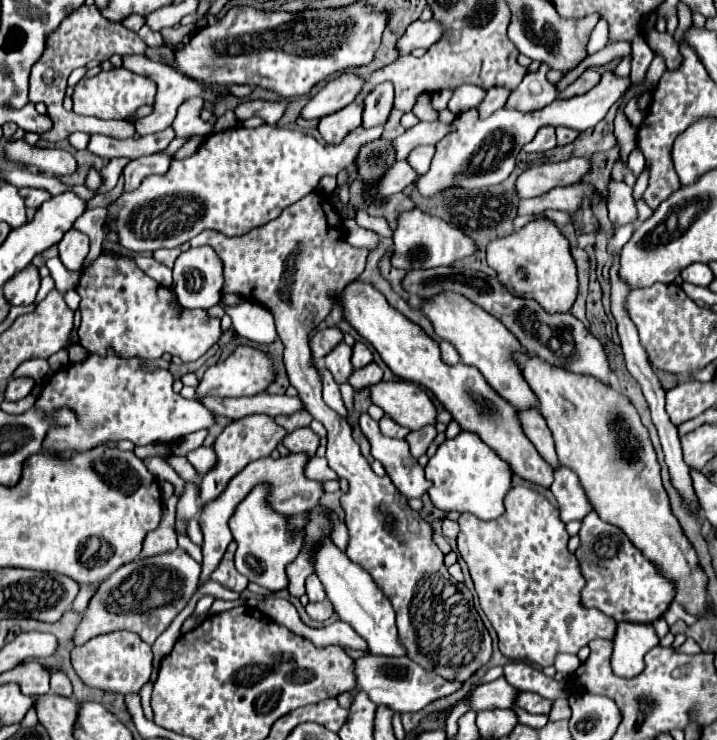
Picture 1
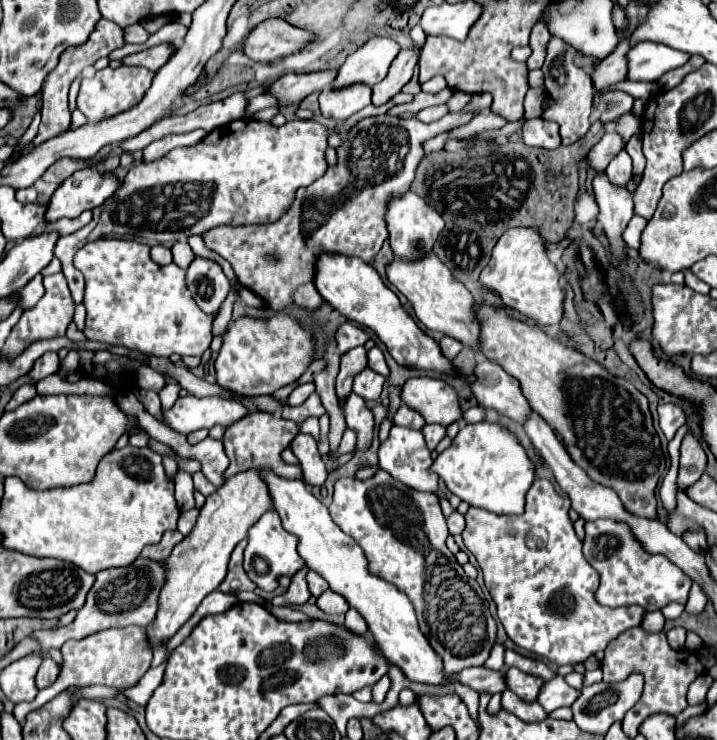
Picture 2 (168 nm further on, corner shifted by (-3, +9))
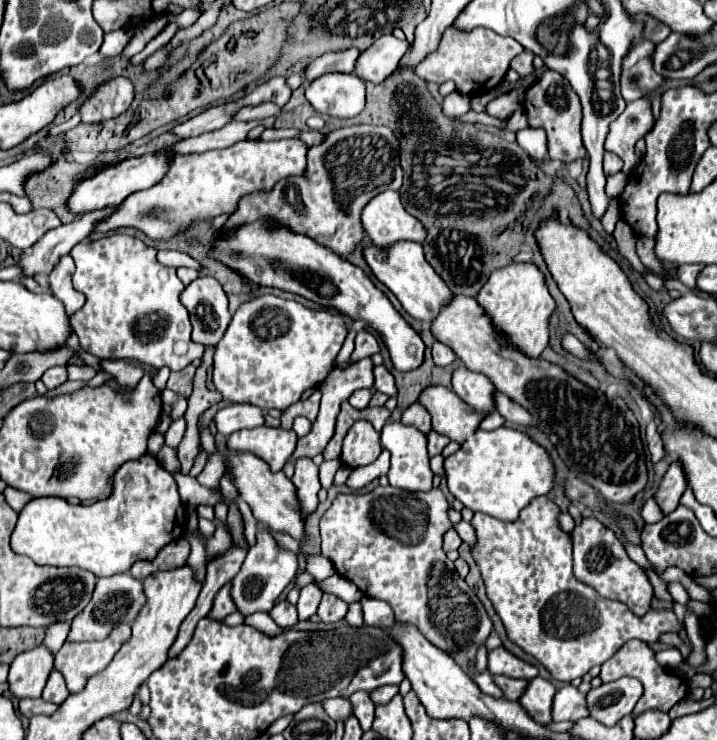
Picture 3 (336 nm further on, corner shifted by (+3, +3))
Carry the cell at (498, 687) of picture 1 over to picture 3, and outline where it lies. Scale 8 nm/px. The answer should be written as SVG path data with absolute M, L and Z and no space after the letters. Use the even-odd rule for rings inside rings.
M535 677L527 683L523 695L519 697L519 705L537 723L549 723L551 721L549 711L551 711L551 701L553 701L555 691L557 689L551 685L551 681L543 677Z

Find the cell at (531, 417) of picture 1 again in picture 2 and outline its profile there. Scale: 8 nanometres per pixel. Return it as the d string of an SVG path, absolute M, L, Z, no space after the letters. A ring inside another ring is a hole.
M479 361L473 369L473 381L469 385L473 399L485 409L493 409L513 421L525 423L531 413L527 399L523 397L519 383L499 369L493 361Z

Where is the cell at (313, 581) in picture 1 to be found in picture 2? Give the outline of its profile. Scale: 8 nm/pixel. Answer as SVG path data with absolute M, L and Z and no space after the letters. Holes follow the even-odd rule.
M307 571L307 585L309 585L309 591L311 591L313 597L319 597L329 587L327 581L315 571Z

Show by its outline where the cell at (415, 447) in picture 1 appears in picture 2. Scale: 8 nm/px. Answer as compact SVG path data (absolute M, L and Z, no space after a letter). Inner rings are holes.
M425 425L423 435L427 441L427 447L433 451L437 447L437 443L445 437L445 427L443 425Z

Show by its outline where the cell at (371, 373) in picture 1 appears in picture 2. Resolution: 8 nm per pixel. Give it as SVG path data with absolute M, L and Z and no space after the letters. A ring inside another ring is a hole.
M369 367L365 371L361 371L357 377L355 377L355 383L353 383L353 393L357 393L359 397L363 397L365 401L371 401L371 399L379 399L381 395L381 389L383 389L383 383L385 379L371 371Z

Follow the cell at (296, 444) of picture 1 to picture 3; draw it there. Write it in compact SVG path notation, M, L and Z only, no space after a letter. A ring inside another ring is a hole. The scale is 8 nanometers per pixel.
M307 457L297 459L295 461L293 483L297 487L297 497L301 501L303 517L307 517L319 503L317 501L317 493L319 493L321 485L319 485L319 477L317 477L317 465L311 459L307 459Z

